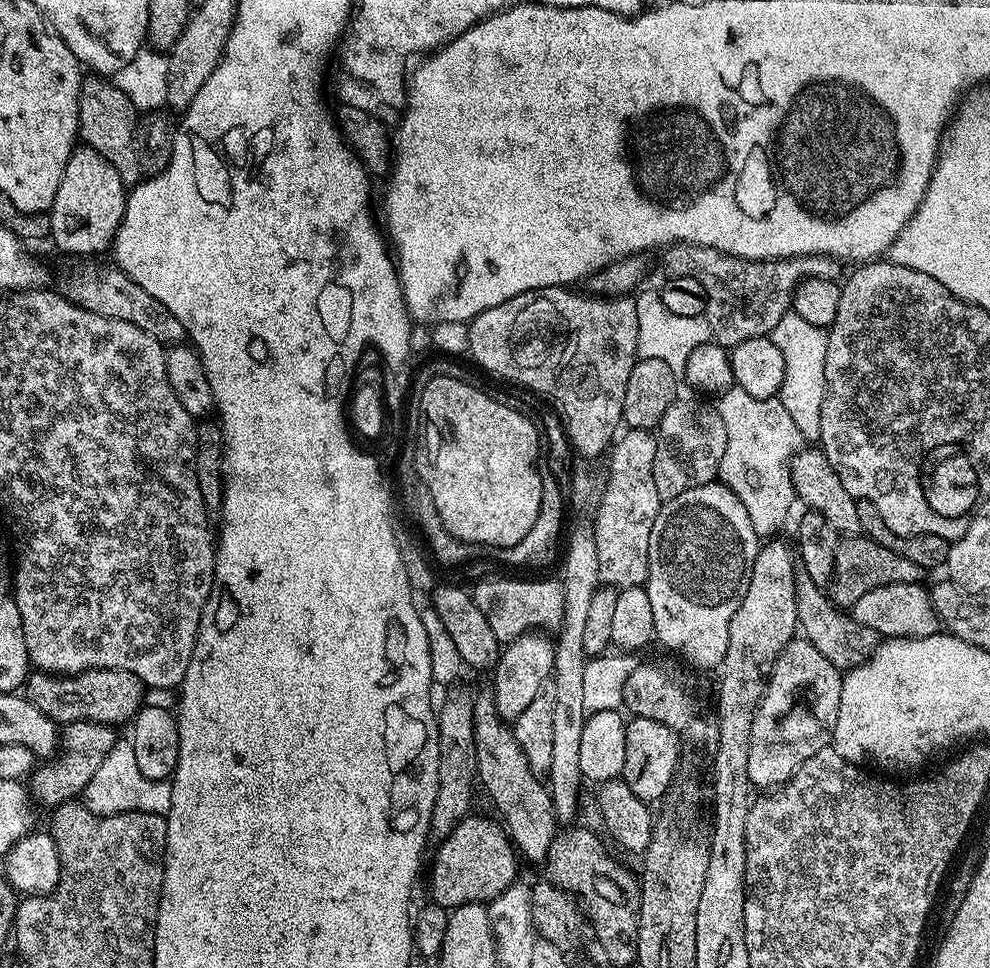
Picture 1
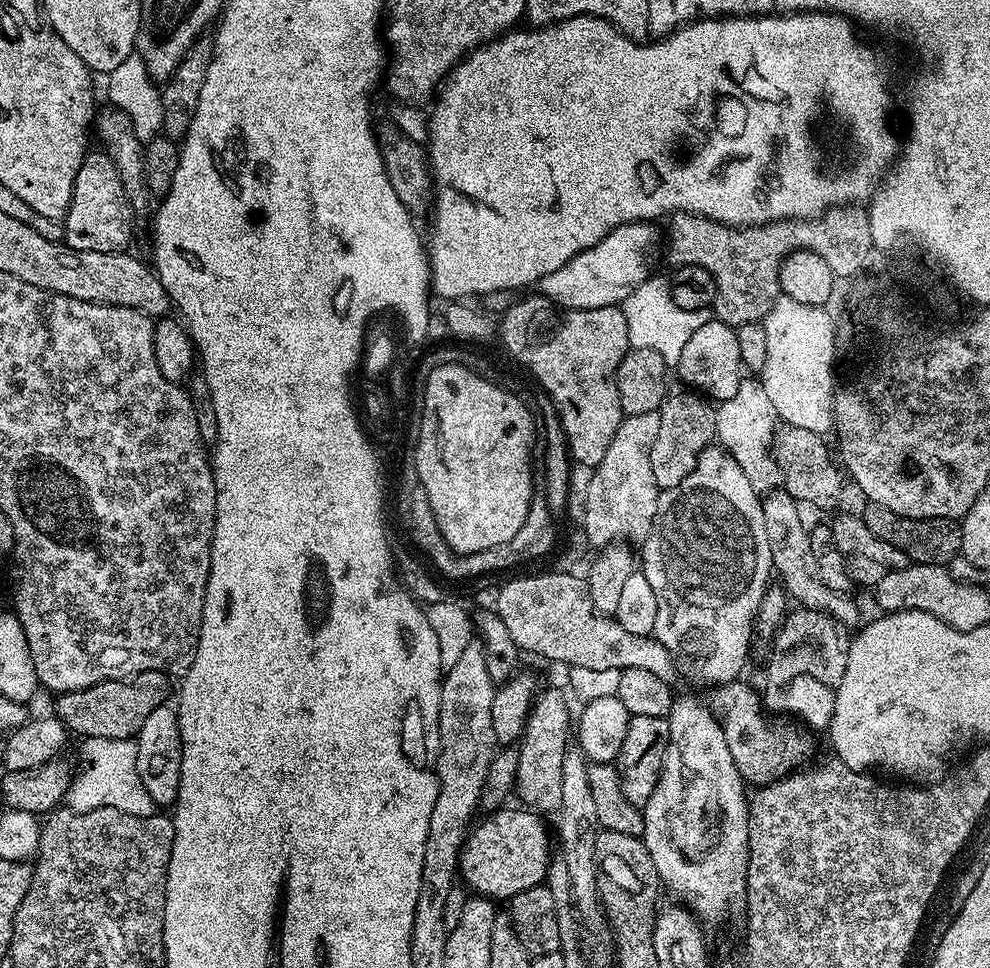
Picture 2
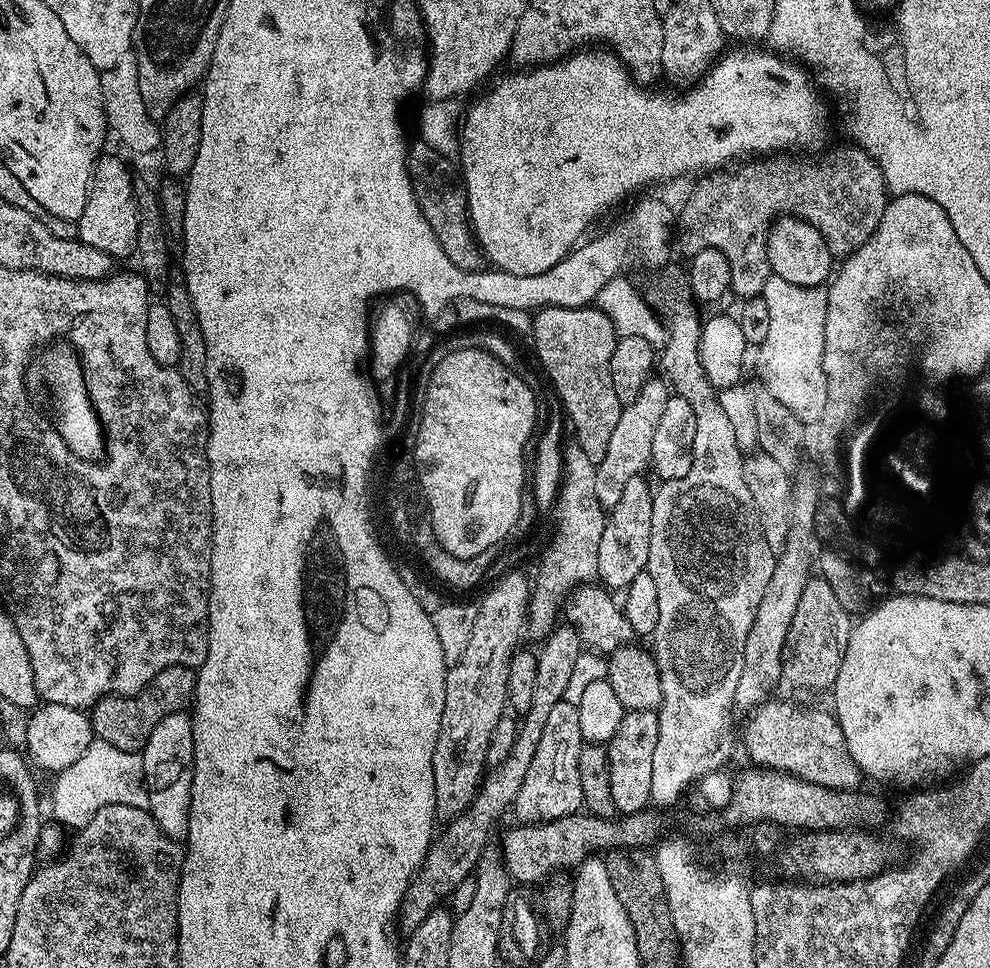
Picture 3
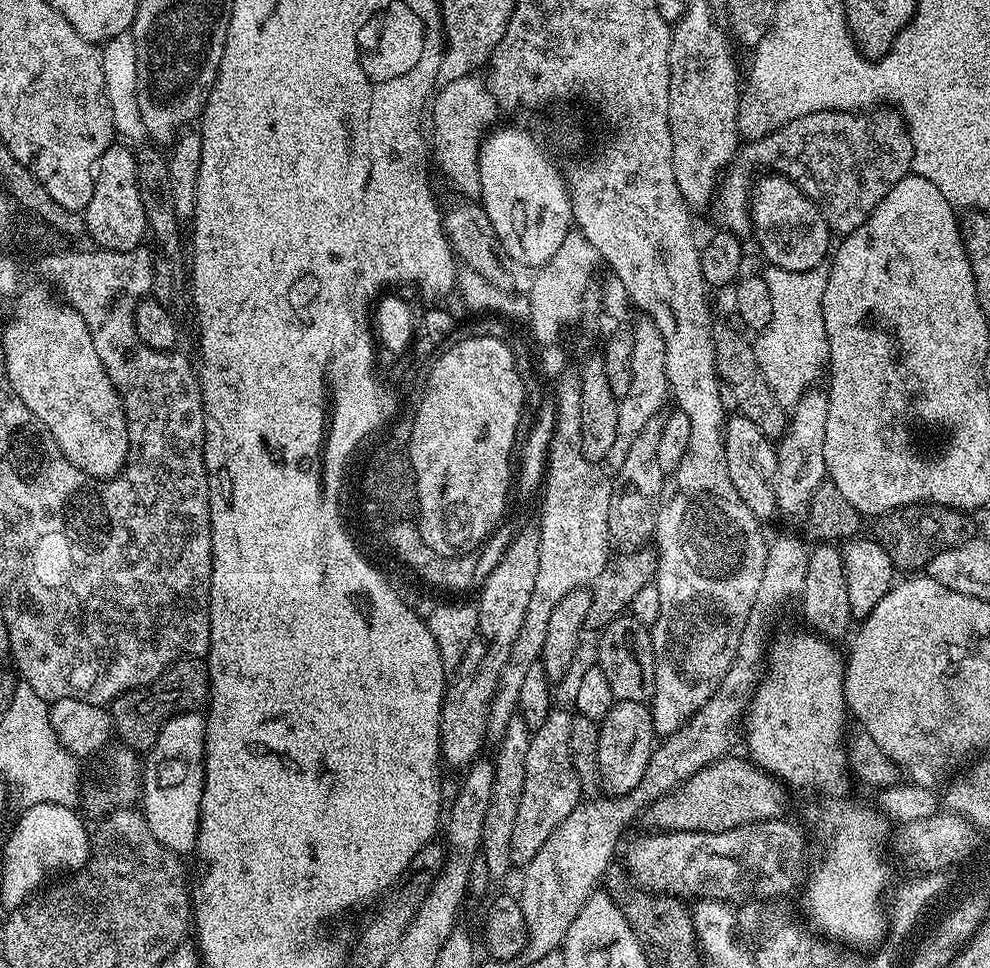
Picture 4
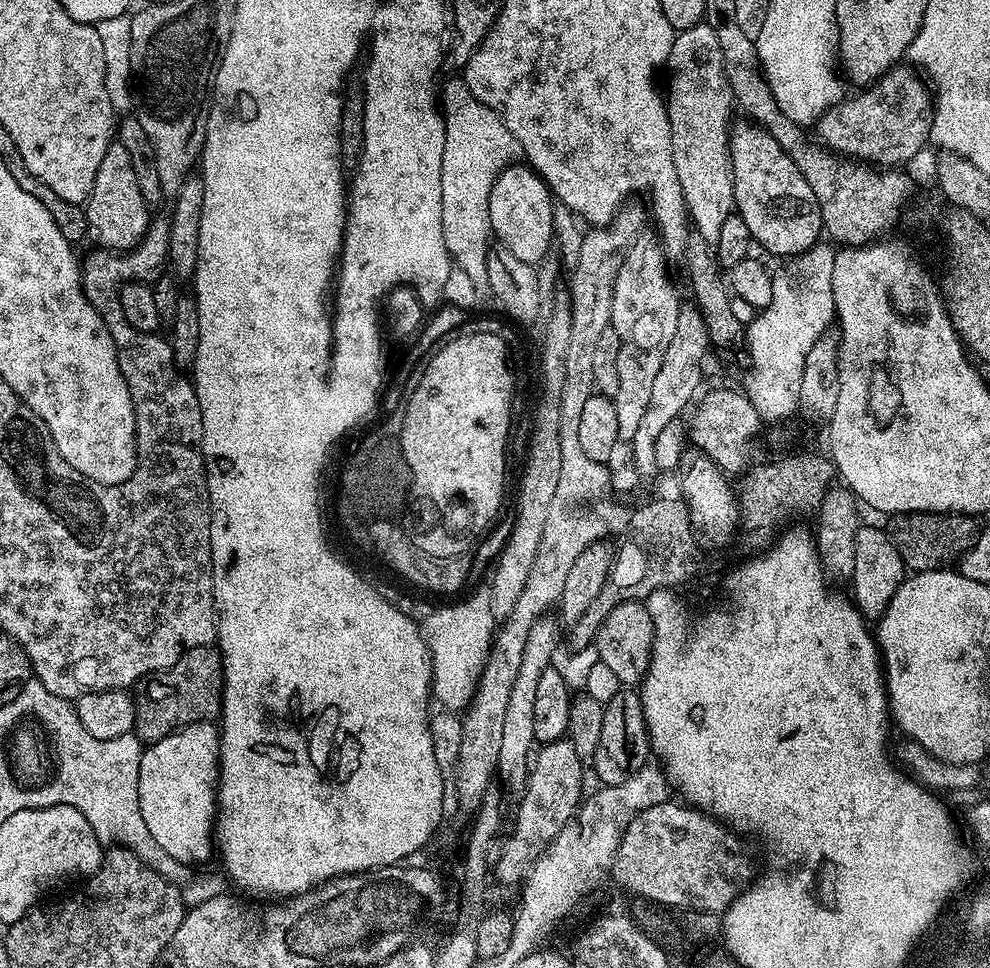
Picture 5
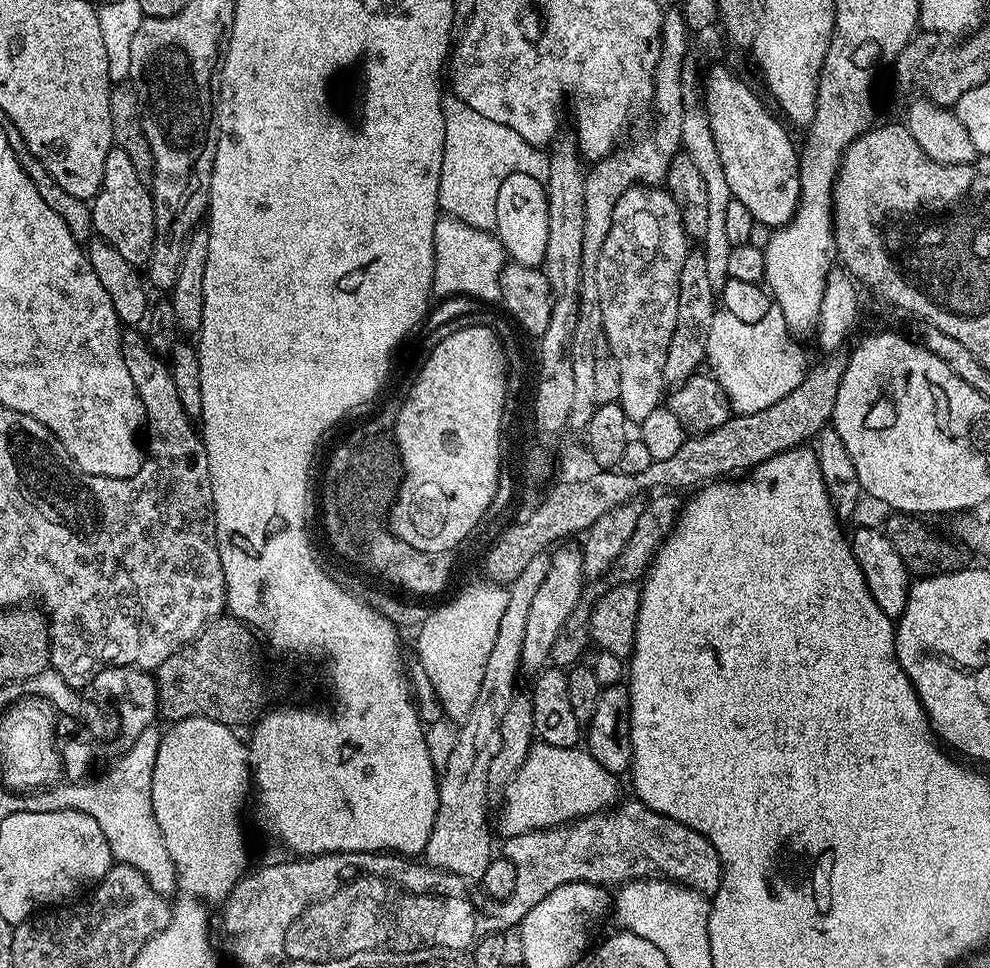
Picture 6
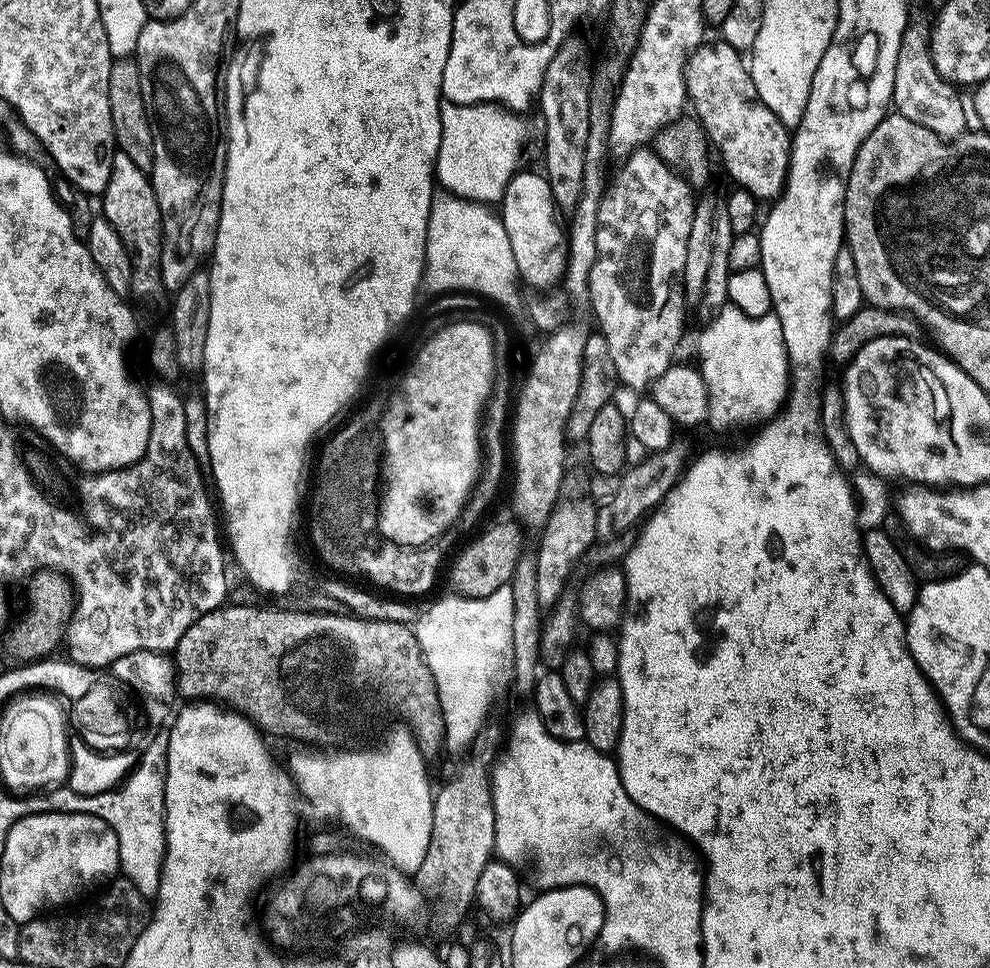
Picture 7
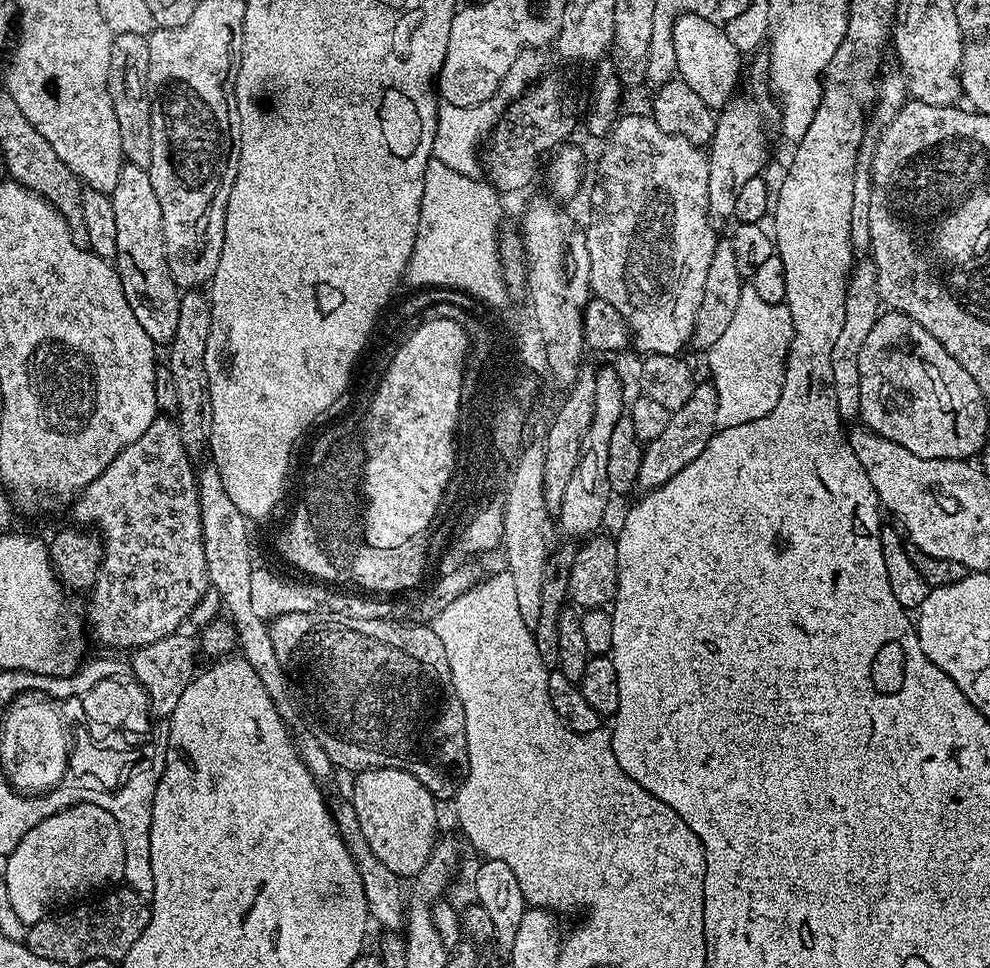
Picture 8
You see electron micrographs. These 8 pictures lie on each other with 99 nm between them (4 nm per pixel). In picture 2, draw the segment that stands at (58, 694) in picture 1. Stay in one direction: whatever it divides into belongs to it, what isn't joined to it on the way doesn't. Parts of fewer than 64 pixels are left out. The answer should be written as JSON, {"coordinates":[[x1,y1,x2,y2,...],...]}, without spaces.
{"coordinates":[[139,672,127,680,107,680,80,692,61,692,55,697,54,715,64,723,69,733,81,732,81,737,126,739,139,736,142,722,150,718,151,712,158,710,169,699,169,677,159,672]]}

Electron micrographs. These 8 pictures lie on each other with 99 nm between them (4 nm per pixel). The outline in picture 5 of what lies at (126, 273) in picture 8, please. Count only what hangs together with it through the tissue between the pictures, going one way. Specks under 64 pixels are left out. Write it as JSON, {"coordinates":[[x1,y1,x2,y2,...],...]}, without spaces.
{"coordinates":[[113,142,106,154,102,154,92,192,86,201,88,236,94,243,104,247,101,249,123,254,129,248,135,248,148,233,148,212,150,206,142,198,142,190,138,190,138,178,134,175,134,162,130,162,130,154,126,146]]}

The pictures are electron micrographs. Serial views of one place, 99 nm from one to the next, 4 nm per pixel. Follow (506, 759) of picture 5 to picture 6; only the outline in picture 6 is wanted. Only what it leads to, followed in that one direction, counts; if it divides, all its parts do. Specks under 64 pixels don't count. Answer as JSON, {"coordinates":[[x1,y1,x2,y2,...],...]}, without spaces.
{"coordinates":[[568,542,558,552,553,551,549,557,546,577,538,591,534,594,534,601,530,604,530,611,526,618,526,638,522,638,522,658,520,665,525,673,536,674,551,661,554,638,558,638,558,630,562,630,570,613,583,597,582,582,584,575,582,568,582,548,574,542]]}

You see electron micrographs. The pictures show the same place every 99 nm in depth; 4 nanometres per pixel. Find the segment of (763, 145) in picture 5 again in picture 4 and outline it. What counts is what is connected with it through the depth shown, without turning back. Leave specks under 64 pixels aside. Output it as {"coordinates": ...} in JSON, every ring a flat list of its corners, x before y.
{"coordinates":[[779,174,761,175,750,189,750,211,752,232,771,267,805,272,825,263,830,252,828,223,816,203,793,180]]}

